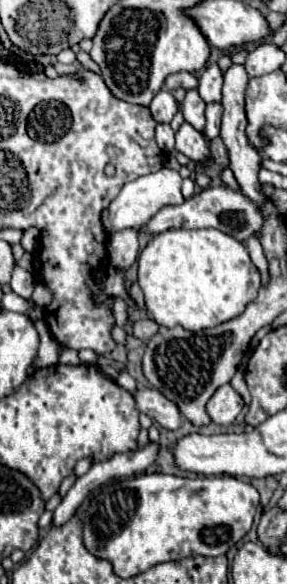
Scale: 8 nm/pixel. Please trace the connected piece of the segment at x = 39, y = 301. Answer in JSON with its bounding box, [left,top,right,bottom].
[33,283,51,307]

